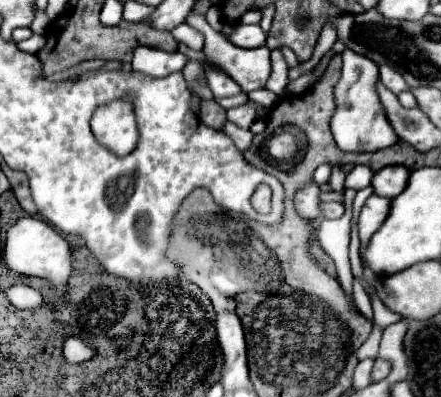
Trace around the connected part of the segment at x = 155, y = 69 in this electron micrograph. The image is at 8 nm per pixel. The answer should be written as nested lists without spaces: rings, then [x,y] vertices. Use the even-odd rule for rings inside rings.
[[[136,47],[132,55],[132,71],[148,75],[152,79],[160,79],[174,71],[182,71],[186,61],[186,55],[180,51],[168,53],[154,47]]]

